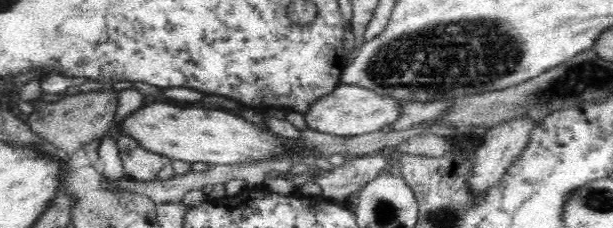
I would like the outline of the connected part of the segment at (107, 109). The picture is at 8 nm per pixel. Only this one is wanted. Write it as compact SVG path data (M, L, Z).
M105 86L100 91L81 92L55 101L55 104L39 106L33 114L30 114L29 126L48 145L55 146L60 152L73 155L77 150L91 144L93 140L100 140L105 136L111 122L114 122L117 109L118 93Z

